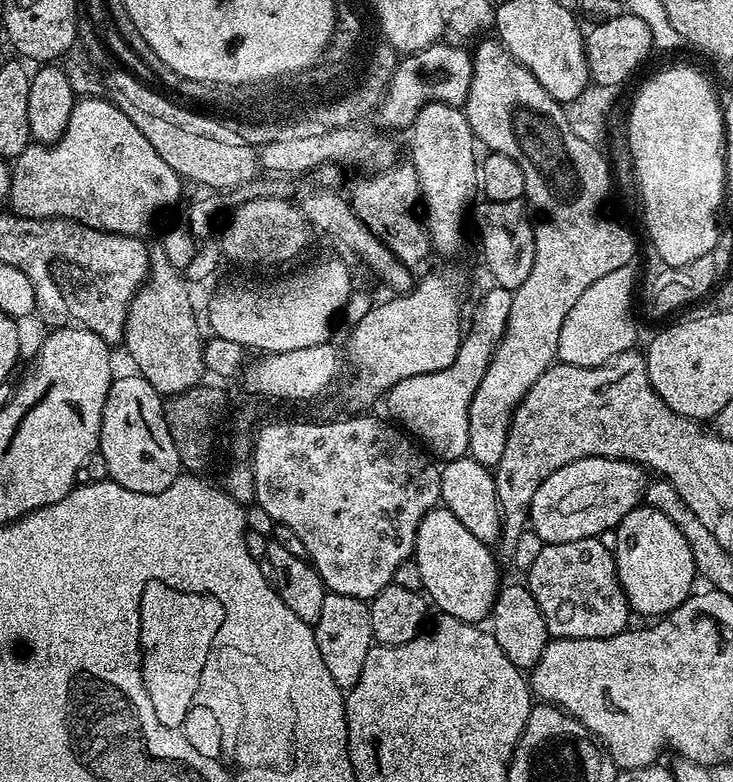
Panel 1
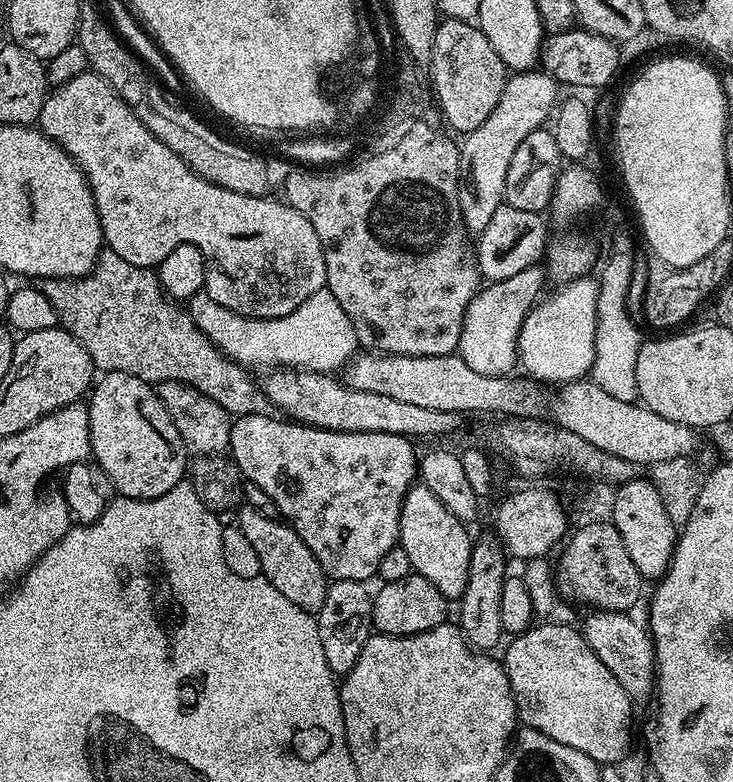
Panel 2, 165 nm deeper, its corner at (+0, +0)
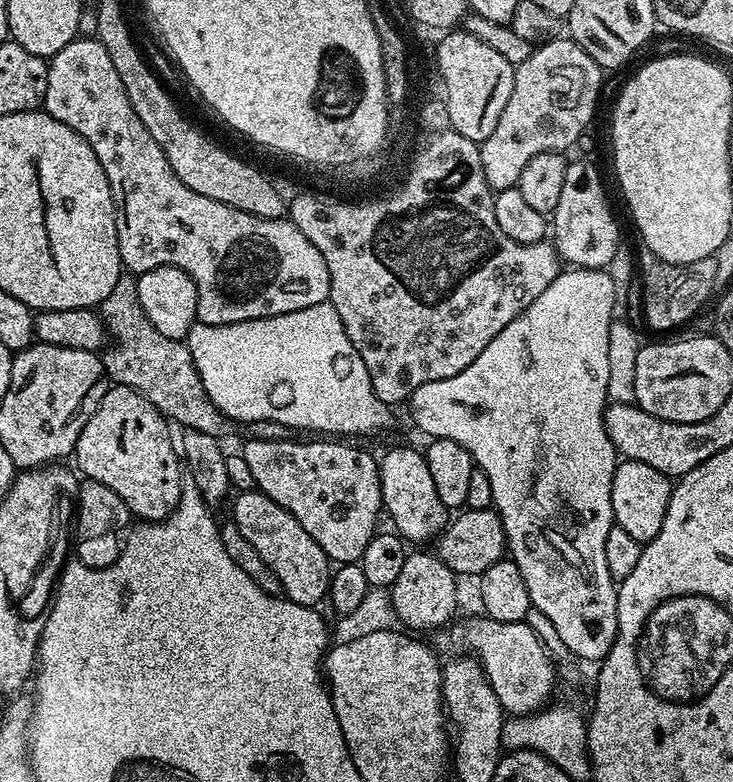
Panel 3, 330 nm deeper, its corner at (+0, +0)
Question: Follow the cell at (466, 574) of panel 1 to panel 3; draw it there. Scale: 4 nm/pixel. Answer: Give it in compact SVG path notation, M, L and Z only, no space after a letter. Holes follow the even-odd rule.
M392 448L379 457L380 485L384 499L383 511L392 519L391 527L405 541L428 540L439 537L450 520L449 509L445 508L438 490L430 479L430 466L426 466L423 451L416 448Z

